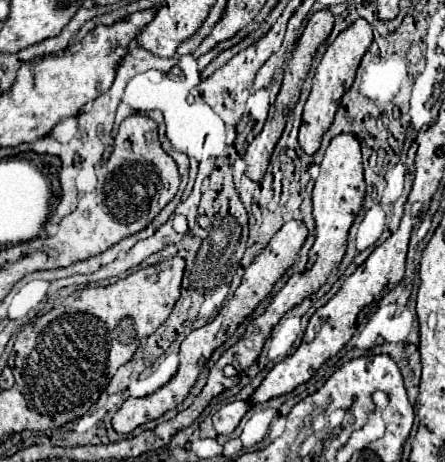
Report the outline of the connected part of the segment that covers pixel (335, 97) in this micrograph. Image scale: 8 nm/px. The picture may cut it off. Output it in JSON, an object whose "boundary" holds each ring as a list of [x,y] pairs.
{"boundary":[[[359,18],[357,22],[353,22],[347,30],[343,30],[335,42],[327,48],[323,60],[317,66],[317,72],[313,76],[313,88],[311,94],[305,102],[305,110],[303,110],[303,124],[299,128],[299,146],[305,150],[305,154],[315,154],[319,150],[321,138],[323,134],[329,130],[333,116],[341,104],[341,96],[351,88],[353,80],[355,80],[355,72],[359,68],[359,62],[363,58],[363,54],[367,52],[369,44],[373,40],[373,32],[367,20]]]}

